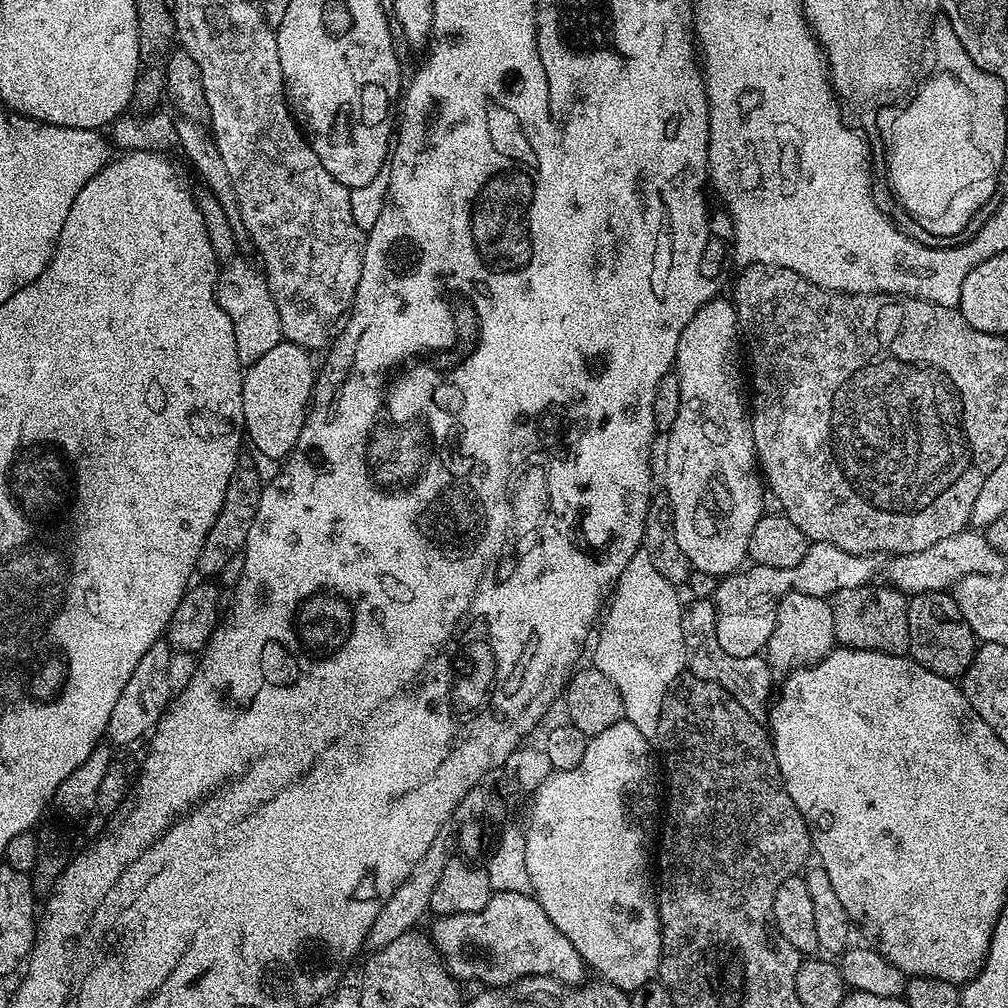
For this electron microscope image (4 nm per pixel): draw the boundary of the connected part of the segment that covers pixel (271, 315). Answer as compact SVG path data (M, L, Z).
M235 258L225 263L216 273L216 300L222 310L226 310L234 326L234 342L240 363L244 366L258 362L282 340L278 306L268 288L267 275L257 265L256 268L248 258Z

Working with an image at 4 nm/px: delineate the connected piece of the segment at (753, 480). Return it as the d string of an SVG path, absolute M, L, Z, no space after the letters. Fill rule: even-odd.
M717 298L715 300L711 300L710 302L706 302L706 306L702 306L698 310L698 314L694 314L694 318L690 318L690 322L686 326L686 330L682 330L682 338L678 338L678 350L676 351L676 363L674 365L674 374L678 378L678 386L680 387L680 405L678 406L678 410L682 410L682 420L690 420L690 416L692 416L692 420L694 420L694 424L692 426L696 426L696 422L698 424L714 424L716 428L718 428L718 432L720 432L720 426L724 424L724 426L732 426L732 430L740 430L740 434L738 434L738 438L740 438L740 446L742 446L742 442L744 442L744 456L746 456L746 476L740 476L740 470L738 470L738 476L728 476L726 480L722 478L722 480L714 480L714 470L712 472L708 472L708 470L700 470L700 488L704 490L704 486L706 486L706 482L708 482L708 486L710 486L710 482L714 484L714 492L716 494L706 494L704 498L708 498L708 500L690 500L690 502L674 502L672 503L672 513L674 514L674 534L676 535L676 541L678 542L678 546L682 546L682 554L686 554L686 558L692 563L693 569L697 572L705 572L706 574L714 574L718 578L723 578L725 576L729 576L732 573L736 572L737 569L741 567L748 560L748 543L750 542L750 534L754 534L754 526L758 521L760 521L761 516L765 515L764 510L764 493L766 491L765 485L762 483L761 473L758 471L758 461L756 458L756 447L754 446L754 438L752 437L752 421L750 419L750 408L746 403L746 396L740 393L740 360L742 364L742 337L738 331L738 325L736 322L736 308L732 305L731 299L728 298Z

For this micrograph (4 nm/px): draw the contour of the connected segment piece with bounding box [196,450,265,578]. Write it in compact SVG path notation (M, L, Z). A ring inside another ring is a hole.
M248 450L241 451L234 466L234 474L230 474L230 482L226 486L226 498L222 502L222 510L210 526L210 534L206 534L202 550L198 554L196 572L204 578L216 578L230 558L244 551L246 534L250 534L250 526L254 522L254 514L258 514L258 498L262 494L265 483L260 480L255 469L255 458Z

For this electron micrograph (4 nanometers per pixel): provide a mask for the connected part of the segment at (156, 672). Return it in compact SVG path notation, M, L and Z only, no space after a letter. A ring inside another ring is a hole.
M161 638L154 642L154 646L150 646L150 650L146 650L146 654L142 654L138 666L134 666L134 674L130 674L130 682L126 682L122 694L118 694L118 702L110 714L106 736L113 745L132 744L144 735L145 739L155 729L174 695L172 656L174 657L172 645L167 639Z

